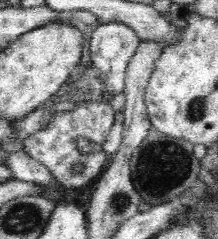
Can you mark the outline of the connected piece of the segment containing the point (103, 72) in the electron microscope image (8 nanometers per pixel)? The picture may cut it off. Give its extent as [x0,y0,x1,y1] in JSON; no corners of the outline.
[90,20,139,99]

